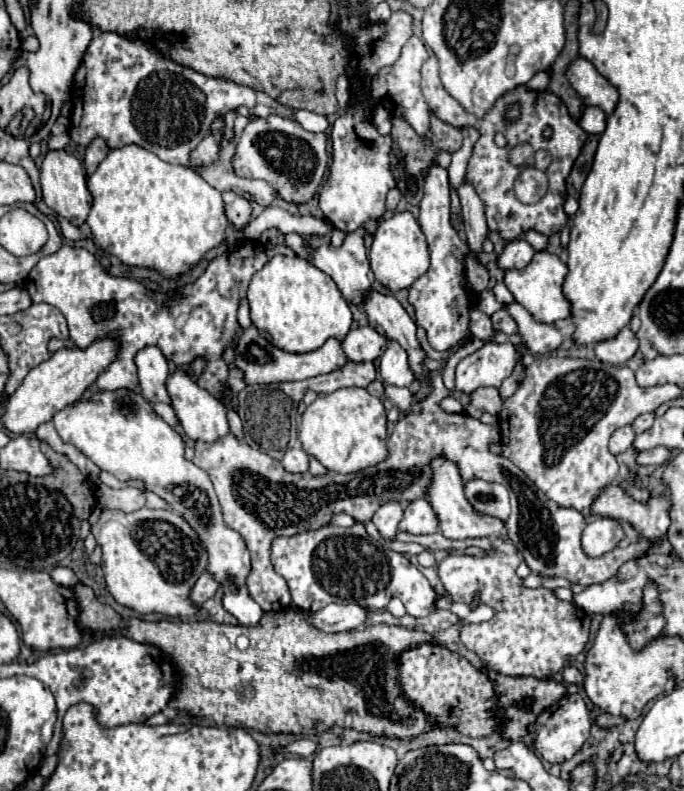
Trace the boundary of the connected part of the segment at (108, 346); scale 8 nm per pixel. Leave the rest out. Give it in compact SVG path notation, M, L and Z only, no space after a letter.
M107 338L101 342L93 342L87 350L57 350L47 362L33 368L23 384L3 400L3 416L1 426L11 434L33 434L41 424L53 420L53 416L65 406L77 402L87 386L91 386L101 370L113 362L117 350L117 342Z

